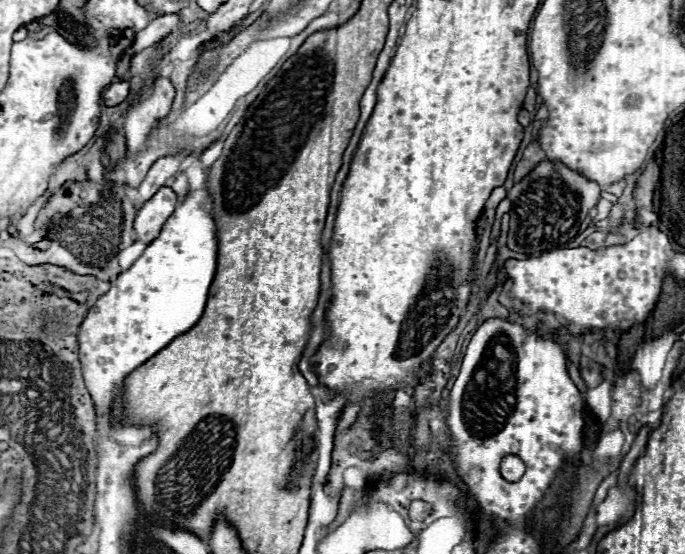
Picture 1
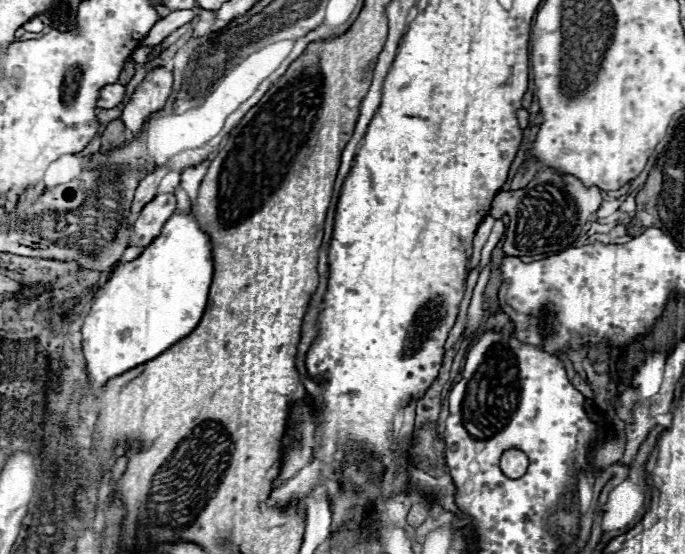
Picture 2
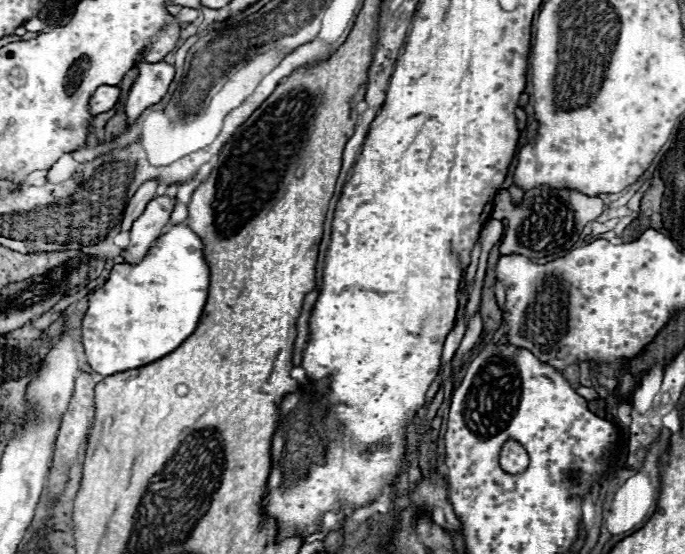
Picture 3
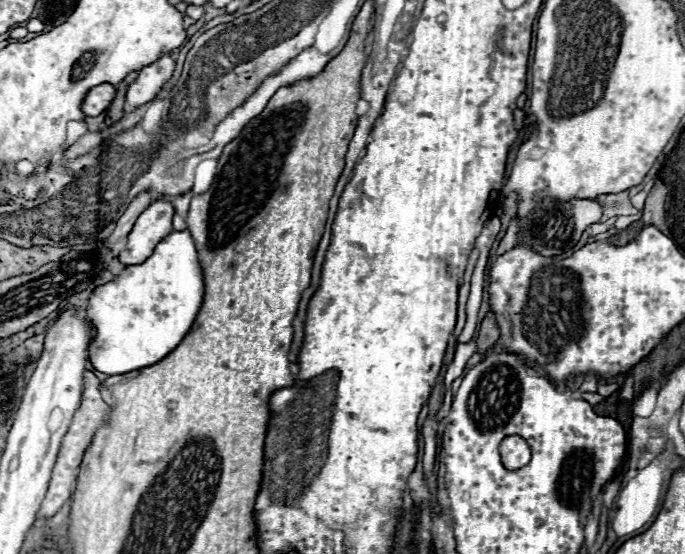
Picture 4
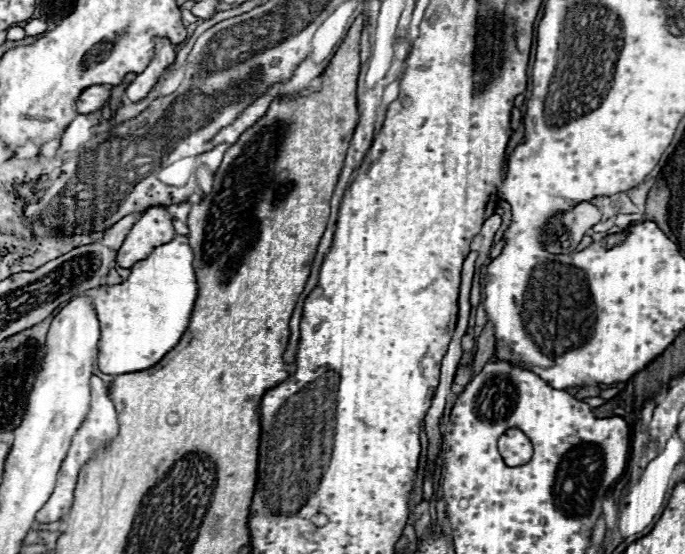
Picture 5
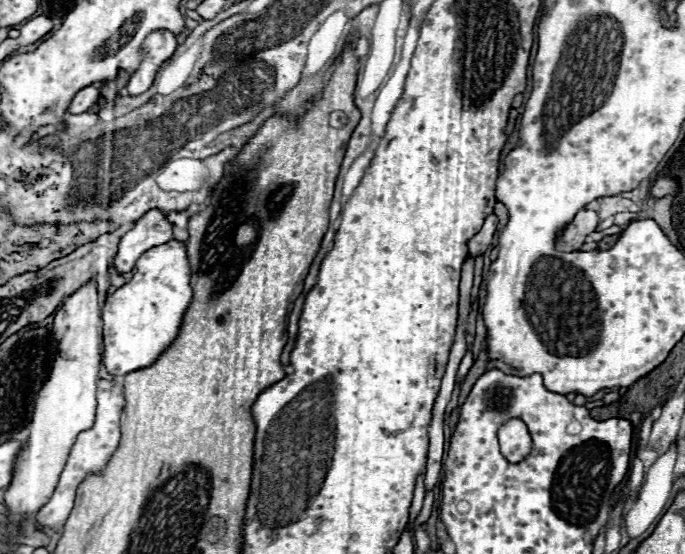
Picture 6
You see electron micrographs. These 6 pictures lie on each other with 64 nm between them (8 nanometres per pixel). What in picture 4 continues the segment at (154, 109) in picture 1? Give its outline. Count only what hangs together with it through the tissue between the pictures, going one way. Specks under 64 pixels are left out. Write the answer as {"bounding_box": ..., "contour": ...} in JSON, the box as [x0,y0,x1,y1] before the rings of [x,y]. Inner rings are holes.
{"bounding_box":[126,54,174,110],"contour":[[[164,54],[158,62],[144,66],[134,84],[130,84],[128,88],[126,94],[128,108],[136,110],[142,104],[152,102],[158,96],[158,92],[166,86],[166,82],[172,78],[172,72],[174,72],[174,60],[170,58],[170,54]]]}

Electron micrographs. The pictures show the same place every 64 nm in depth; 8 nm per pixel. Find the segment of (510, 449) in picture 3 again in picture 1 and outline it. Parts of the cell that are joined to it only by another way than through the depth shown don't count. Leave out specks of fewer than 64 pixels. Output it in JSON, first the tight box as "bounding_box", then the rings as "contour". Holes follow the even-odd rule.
{"bounding_box":[500,456,524,482],"contour":[[[506,456],[506,458],[502,460],[502,464],[500,464],[500,472],[502,472],[502,476],[504,476],[506,480],[516,482],[516,480],[522,478],[524,464],[522,464],[522,460],[520,460],[518,456]]]}

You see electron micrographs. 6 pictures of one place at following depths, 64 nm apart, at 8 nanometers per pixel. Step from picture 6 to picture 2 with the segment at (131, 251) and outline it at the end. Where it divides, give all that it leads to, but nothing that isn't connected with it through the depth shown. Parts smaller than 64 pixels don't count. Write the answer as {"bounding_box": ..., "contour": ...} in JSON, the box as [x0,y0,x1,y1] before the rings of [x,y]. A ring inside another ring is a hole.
{"bounding_box":[130,192,176,248],"contour":[[[172,192],[156,194],[156,198],[144,206],[138,220],[134,222],[134,236],[130,238],[130,244],[146,248],[158,236],[162,224],[174,214],[174,210],[176,210],[176,196]]]}

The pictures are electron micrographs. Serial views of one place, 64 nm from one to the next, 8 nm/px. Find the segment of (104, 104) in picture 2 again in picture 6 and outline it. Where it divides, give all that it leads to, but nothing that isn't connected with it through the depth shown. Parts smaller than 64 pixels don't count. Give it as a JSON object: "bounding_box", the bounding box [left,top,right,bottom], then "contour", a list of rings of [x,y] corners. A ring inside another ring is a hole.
{"bounding_box":[70,86,100,114],"contour":[[[88,86],[84,90],[80,90],[76,94],[76,98],[72,100],[70,104],[70,114],[82,114],[82,112],[88,112],[94,104],[98,104],[100,100],[100,90],[94,88],[94,86]]]}

